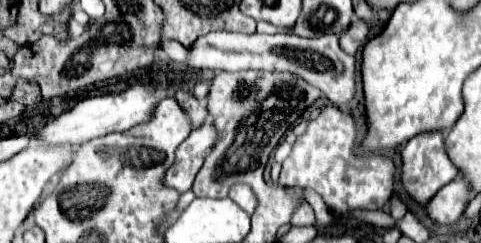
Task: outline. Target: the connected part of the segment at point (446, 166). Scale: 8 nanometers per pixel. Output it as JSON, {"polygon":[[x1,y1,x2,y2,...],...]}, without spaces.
{"polygon":[[424,132,414,136,404,148,402,148,402,184,410,198,418,202,420,206,428,204,432,196,452,182,458,176,458,168,450,162,446,150,444,150,444,134,442,132]]}

